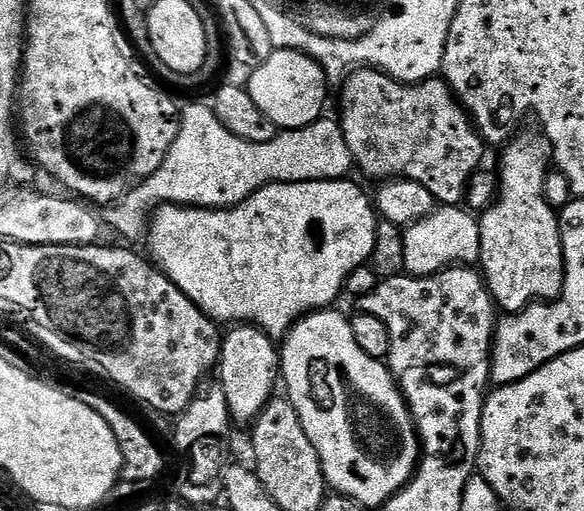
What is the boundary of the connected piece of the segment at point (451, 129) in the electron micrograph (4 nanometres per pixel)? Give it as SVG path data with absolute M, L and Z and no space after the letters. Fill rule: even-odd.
M358 68L342 81L340 91L342 91L342 120L340 119L342 137L350 151L353 167L357 171L359 168L364 175L371 176L374 182L401 179L420 182L420 186L424 186L424 190L428 190L428 194L432 194L434 201L442 206L458 206L465 201L466 188L469 186L470 179L474 176L475 172L483 167L482 148L484 149L484 141L481 134L478 133L478 129L475 128L474 121L470 119L470 113L454 97L454 92L445 79L435 78L432 80L422 80L419 84L402 84L399 80L393 80L387 72L380 72L377 68Z

